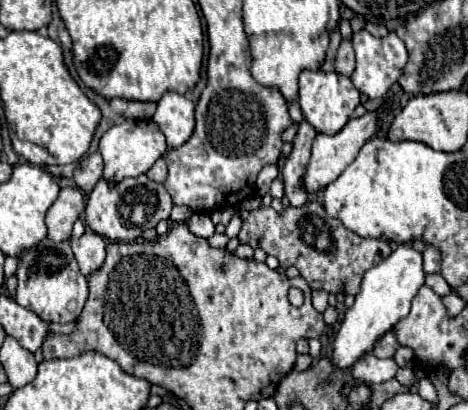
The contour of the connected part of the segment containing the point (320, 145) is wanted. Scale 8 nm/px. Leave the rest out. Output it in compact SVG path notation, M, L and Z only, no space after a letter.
M368 112L362 118L350 118L348 124L334 136L318 134L314 140L314 146L312 146L312 158L302 176L302 190L306 190L308 194L314 194L314 192L326 188L330 182L334 182L344 172L344 168L356 158L358 150L366 144L366 140L372 138L374 130L376 130L376 112Z

